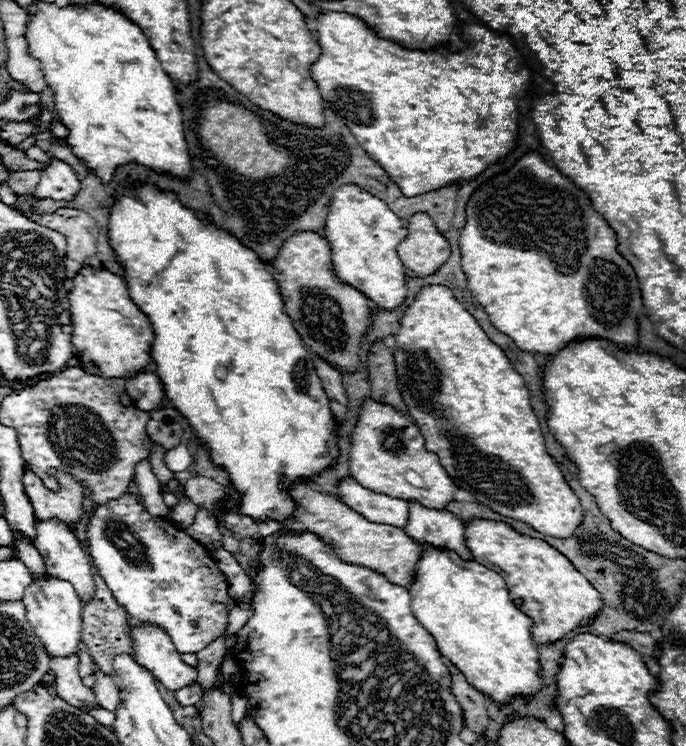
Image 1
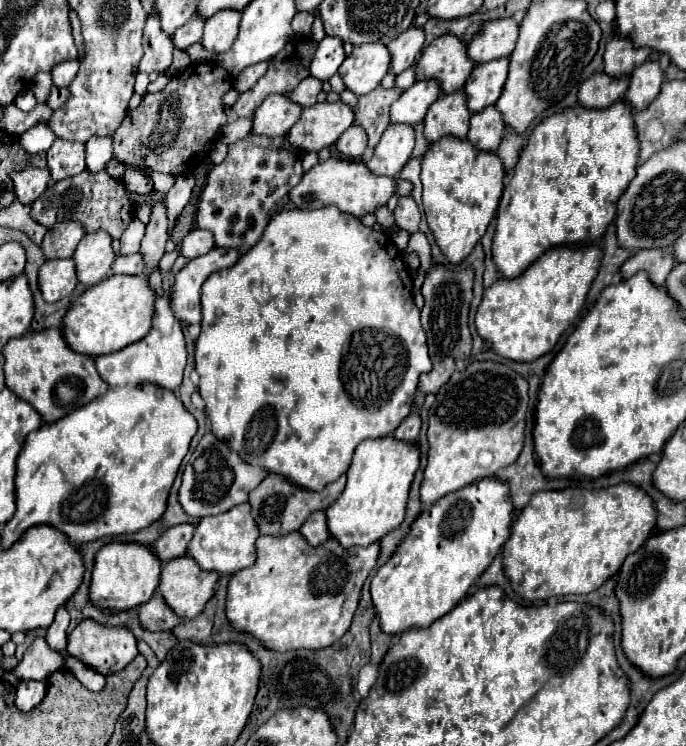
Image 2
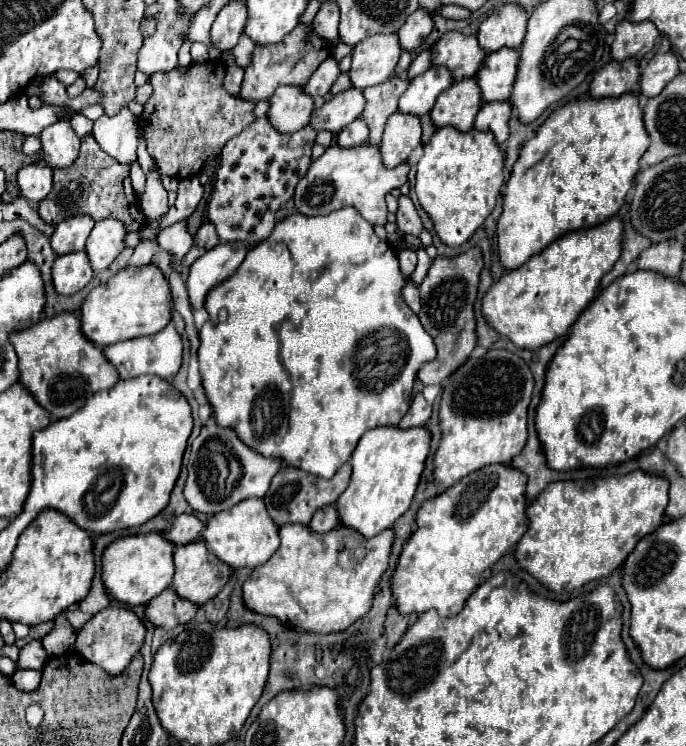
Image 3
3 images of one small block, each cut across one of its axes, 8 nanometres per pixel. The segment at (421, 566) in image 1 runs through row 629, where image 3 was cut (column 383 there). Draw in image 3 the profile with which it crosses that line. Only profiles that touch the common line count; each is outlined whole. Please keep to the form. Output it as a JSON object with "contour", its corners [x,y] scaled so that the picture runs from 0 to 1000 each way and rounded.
{"contour":[[[548,571],[536,576],[525,587],[510,614],[516,627],[510,651],[490,673],[499,702],[522,710],[534,721],[545,721],[548,716],[571,708],[574,700],[598,681],[627,606],[627,592],[630,582],[618,571],[606,571],[601,576],[583,576],[580,571]]]}

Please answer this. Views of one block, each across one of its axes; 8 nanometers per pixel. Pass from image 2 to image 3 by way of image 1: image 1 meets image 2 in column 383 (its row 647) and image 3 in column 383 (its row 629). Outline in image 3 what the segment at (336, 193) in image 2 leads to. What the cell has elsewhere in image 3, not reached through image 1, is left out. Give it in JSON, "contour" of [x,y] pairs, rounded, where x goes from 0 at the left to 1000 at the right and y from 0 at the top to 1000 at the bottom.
{"contour":[[[484,193],[475,198],[475,204],[461,212],[440,239],[440,244],[431,249],[429,257],[429,273],[431,279],[452,290],[452,287],[478,287],[501,276],[519,279],[542,303],[560,303],[563,300],[563,260],[583,252],[595,241],[598,223],[595,217],[577,223],[577,225],[563,225],[557,217],[557,206],[551,196],[516,196],[516,198],[501,198],[493,193]]]}

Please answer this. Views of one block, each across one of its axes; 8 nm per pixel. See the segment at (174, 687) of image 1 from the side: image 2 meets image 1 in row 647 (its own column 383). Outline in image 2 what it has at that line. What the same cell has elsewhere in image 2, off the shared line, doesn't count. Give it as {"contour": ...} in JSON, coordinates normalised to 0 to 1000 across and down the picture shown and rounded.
{"contour":[[[569,166],[545,198],[536,225],[548,233],[580,236],[603,201],[603,172],[595,166]]]}

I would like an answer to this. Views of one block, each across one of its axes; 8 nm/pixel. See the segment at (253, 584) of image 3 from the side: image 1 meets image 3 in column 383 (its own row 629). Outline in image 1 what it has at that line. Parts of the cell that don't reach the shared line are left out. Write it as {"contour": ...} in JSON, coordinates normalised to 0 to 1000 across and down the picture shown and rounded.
{"contour":[[[688,697],[685,702],[679,702],[679,727],[685,732],[685,737],[691,740],[691,751],[697,756],[706,756],[714,764],[732,767],[735,772],[741,772],[743,777],[738,777],[746,807],[752,810],[755,818],[767,820],[767,826],[773,826],[778,831],[778,842],[776,842],[776,853],[784,863],[796,863],[796,861],[810,861],[816,855],[822,855],[828,847],[834,847],[843,839],[854,839],[860,836],[869,823],[878,818],[878,802],[875,796],[863,788],[863,783],[831,756],[831,751],[825,751],[825,745],[819,745],[813,737],[808,737],[805,732],[799,732],[790,724],[773,721],[773,718],[761,718],[755,713],[749,713],[741,702],[735,700],[720,700],[720,697]]]}

